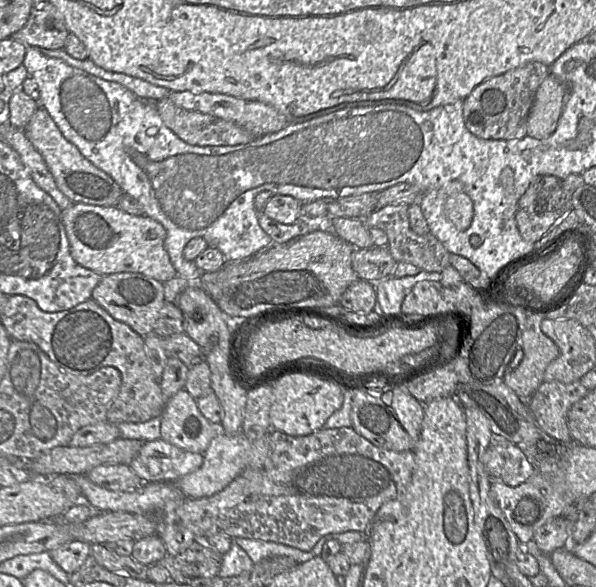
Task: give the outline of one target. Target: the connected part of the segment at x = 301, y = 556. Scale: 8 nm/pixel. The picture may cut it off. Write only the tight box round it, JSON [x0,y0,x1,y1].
[232,537,314,564]

